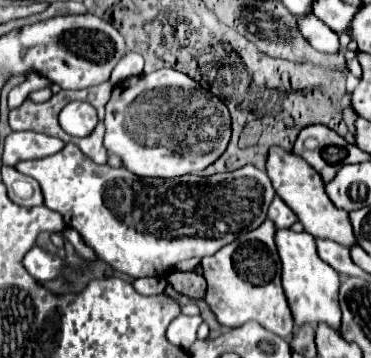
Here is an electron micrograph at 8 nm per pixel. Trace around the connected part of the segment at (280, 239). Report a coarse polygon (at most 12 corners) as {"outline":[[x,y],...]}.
{"outline":[[275,232],[295,326],[339,330],[339,274],[315,238]]}

